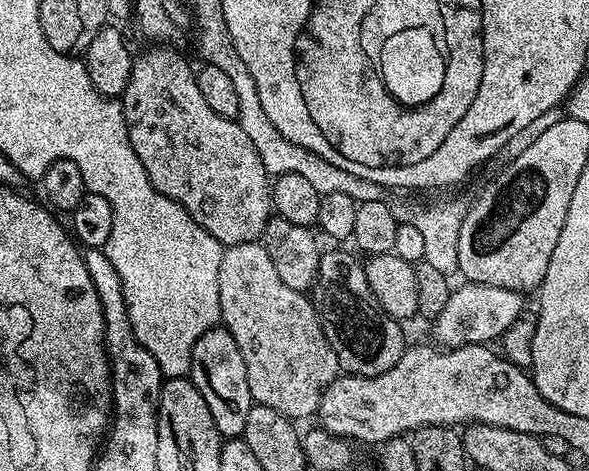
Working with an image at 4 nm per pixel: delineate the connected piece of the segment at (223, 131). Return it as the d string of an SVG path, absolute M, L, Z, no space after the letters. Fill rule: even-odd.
M150 46L147 52L134 56L128 86L120 97L132 150L136 150L136 158L140 158L154 189L188 210L190 217L223 246L261 241L264 226L272 215L272 180L266 175L264 162L260 162L260 154L256 154L237 120L220 118L208 106L200 95L195 69L190 69L189 62L170 47L174 46Z

